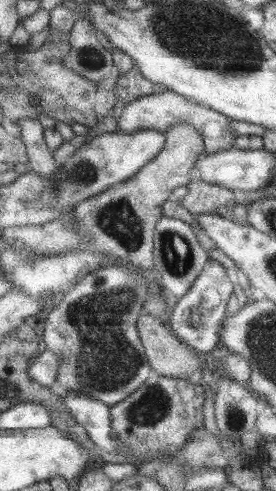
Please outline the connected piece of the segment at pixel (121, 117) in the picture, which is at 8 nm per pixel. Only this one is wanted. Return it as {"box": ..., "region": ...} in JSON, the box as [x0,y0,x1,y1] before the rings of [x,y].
{"box":[116,91,237,154],"region":[[[164,91],[161,94],[153,93],[135,100],[125,102],[125,109],[116,112],[116,128],[128,134],[139,132],[140,130],[156,130],[165,132],[179,121],[191,123],[193,129],[199,131],[203,139],[205,154],[213,154],[219,150],[229,149],[233,144],[237,144],[237,138],[233,136],[233,130],[229,128],[229,118],[207,108],[205,105],[197,104],[185,97],[173,92]]]}

